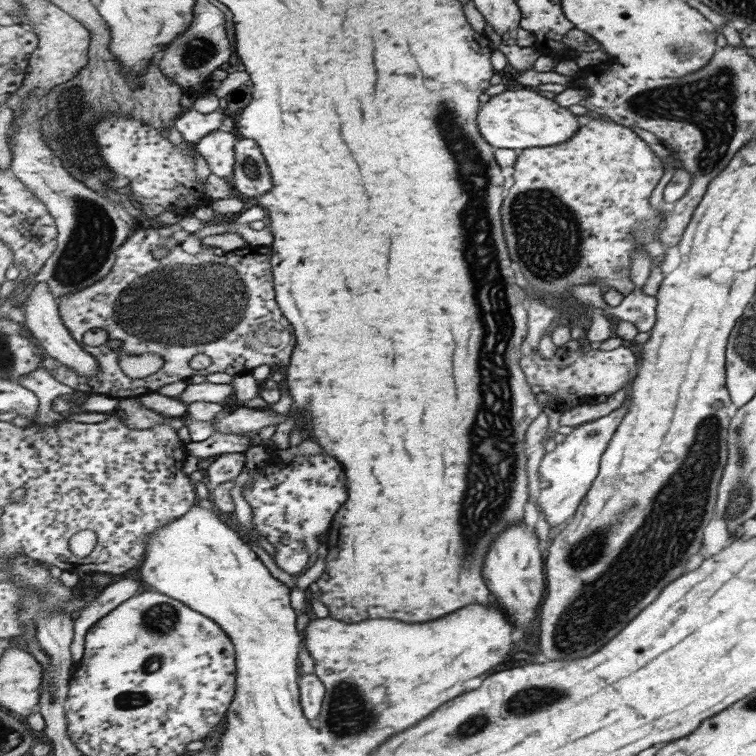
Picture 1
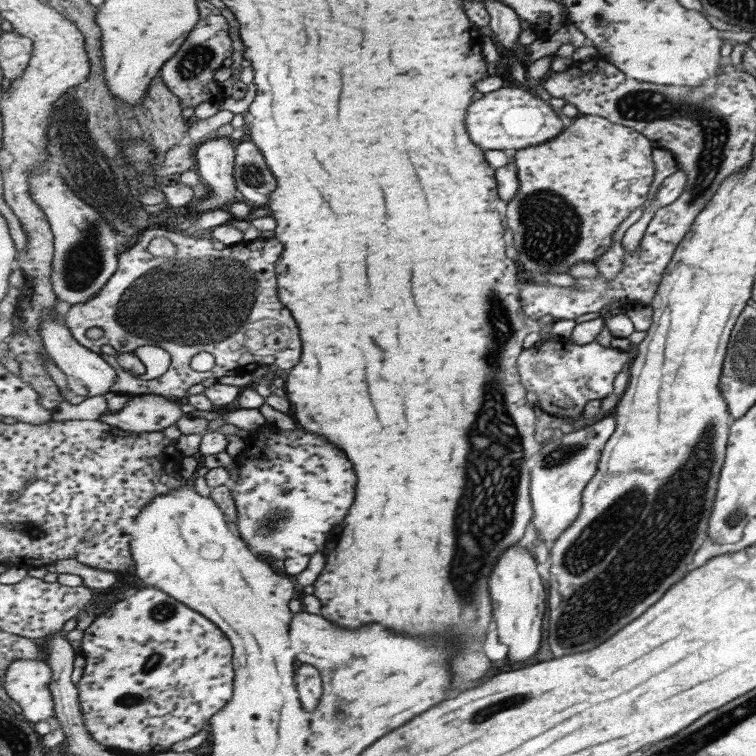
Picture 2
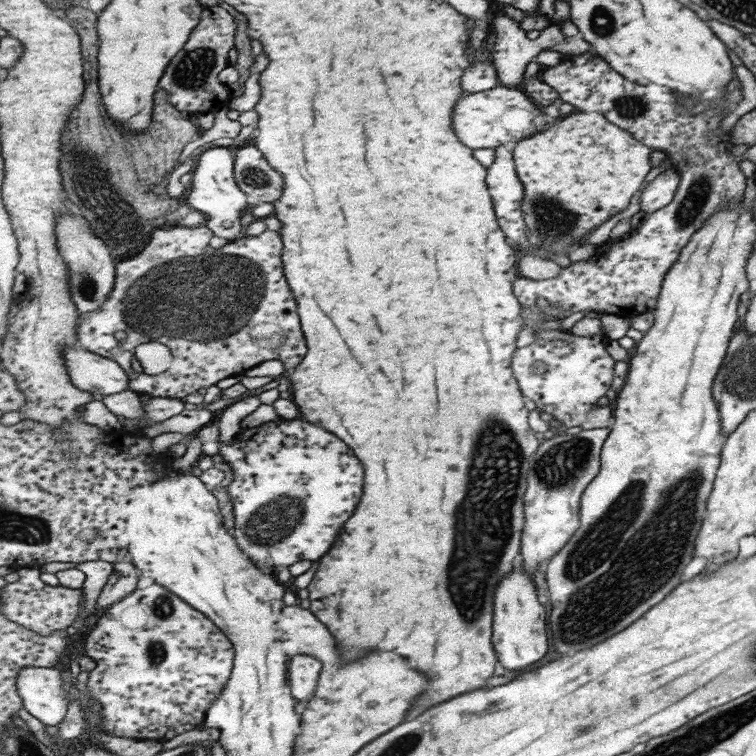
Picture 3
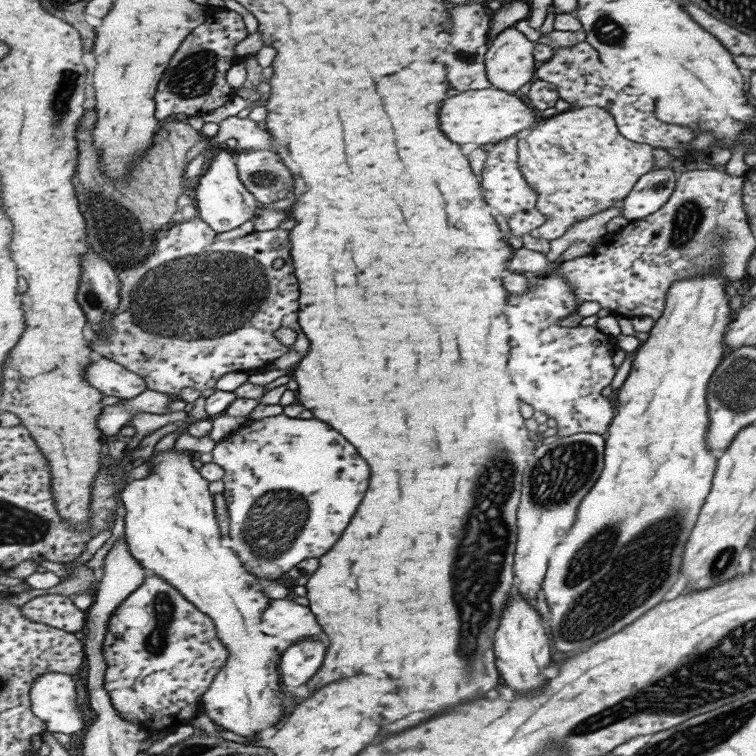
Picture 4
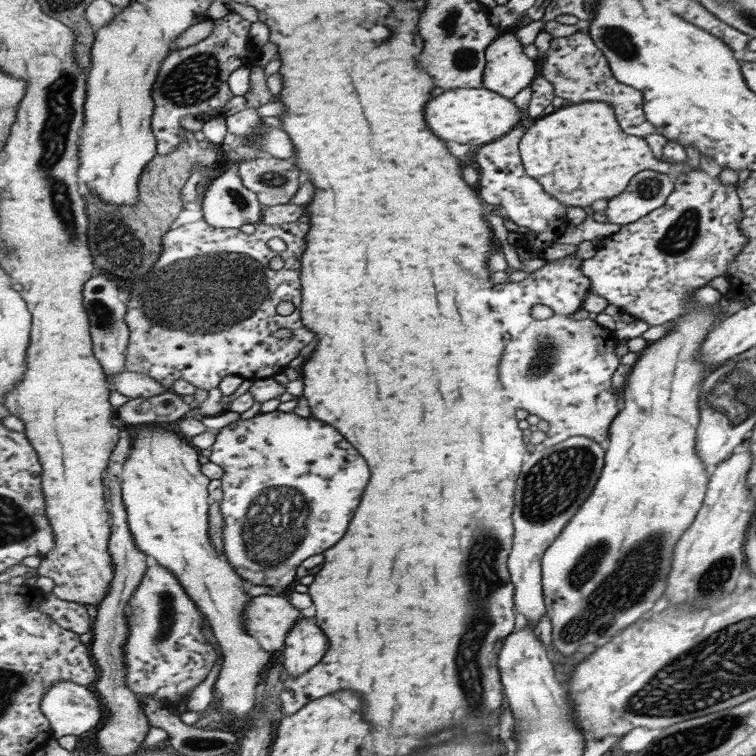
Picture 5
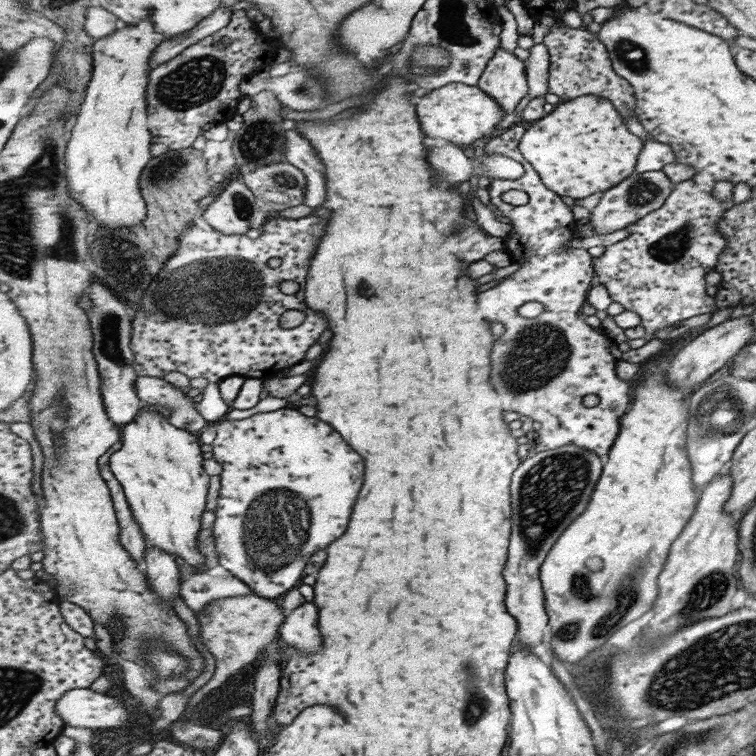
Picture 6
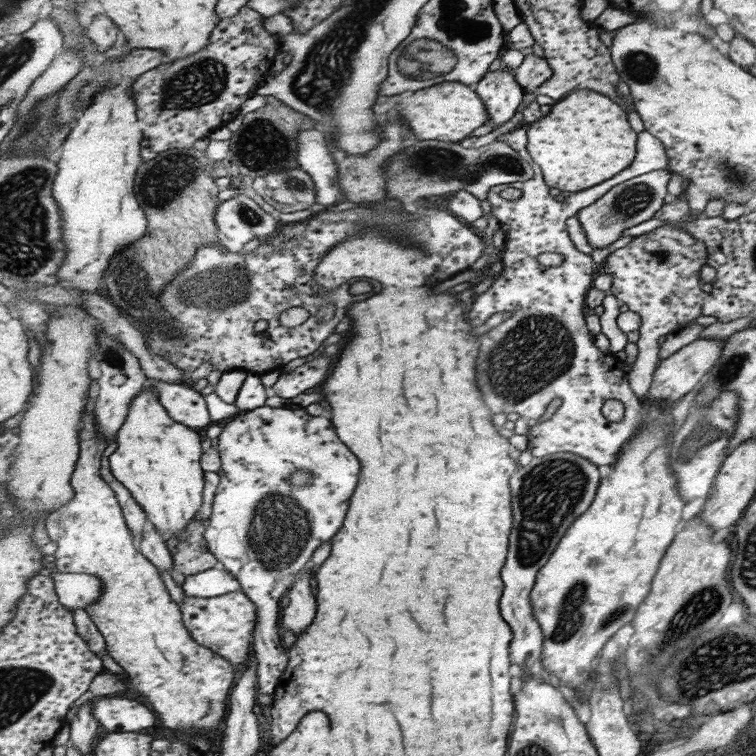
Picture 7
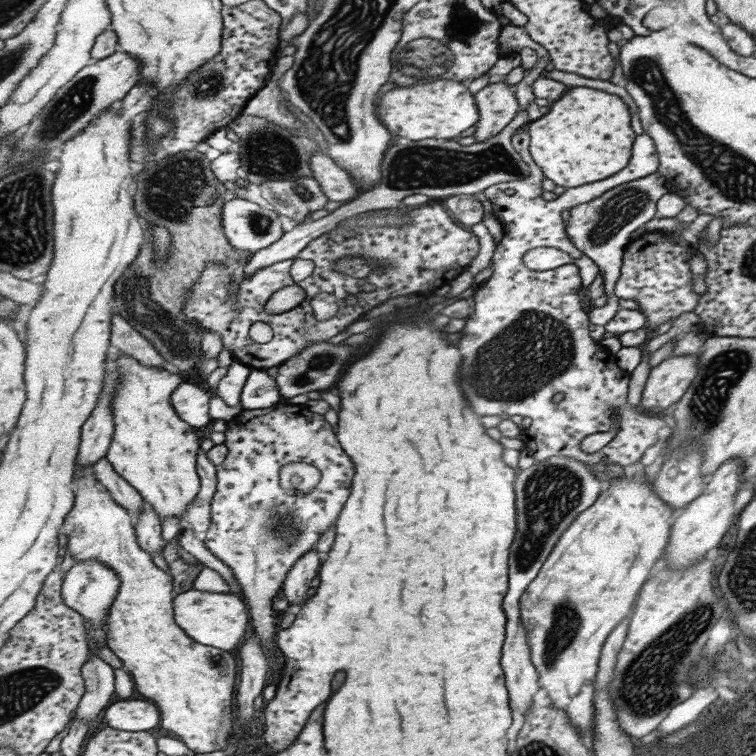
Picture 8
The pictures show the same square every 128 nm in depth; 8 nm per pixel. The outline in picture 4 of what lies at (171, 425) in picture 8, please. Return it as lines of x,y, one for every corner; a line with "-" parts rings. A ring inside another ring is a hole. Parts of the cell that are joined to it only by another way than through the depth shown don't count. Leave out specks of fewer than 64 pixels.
171,447
155,457
151,456
153,467
147,477
127,483
121,494
126,509
125,537
133,556
145,569
153,570
154,575
177,587
198,610
204,611
213,619
215,631
232,656
221,674
217,674
217,682
213,682
212,688
205,693
205,714
218,729
225,729
247,738
259,734
268,726
274,727
281,719
283,722
289,720
289,716
285,716
283,712
283,706
279,704
283,692
280,664
285,646
277,644
275,638
263,634
261,630
261,616
273,602
273,598
265,594
267,582
250,574
231,547
221,546
223,534
220,520
217,518
216,499
210,489
209,479
200,473
200,469
197,470
193,466
194,458
192,453
177,452

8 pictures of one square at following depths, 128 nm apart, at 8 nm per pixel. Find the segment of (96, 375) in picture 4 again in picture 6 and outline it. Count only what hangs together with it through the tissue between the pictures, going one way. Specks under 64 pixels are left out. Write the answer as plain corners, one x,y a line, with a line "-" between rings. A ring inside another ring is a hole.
140,376
137,378
136,389
143,403
171,408
173,426
197,434
212,425
197,409
197,402
187,396
186,390
173,386
164,378

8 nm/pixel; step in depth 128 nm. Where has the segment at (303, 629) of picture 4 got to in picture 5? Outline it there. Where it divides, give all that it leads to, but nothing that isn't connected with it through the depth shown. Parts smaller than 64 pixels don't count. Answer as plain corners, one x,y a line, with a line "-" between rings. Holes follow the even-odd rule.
279,594
258,596
249,601
244,618
249,634
259,640
261,650
269,652
283,650
289,631
295,622
303,619
301,612

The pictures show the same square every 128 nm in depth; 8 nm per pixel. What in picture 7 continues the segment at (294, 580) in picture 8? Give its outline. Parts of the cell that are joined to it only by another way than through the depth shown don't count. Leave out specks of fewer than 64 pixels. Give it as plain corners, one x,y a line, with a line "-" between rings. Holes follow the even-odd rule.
305,568
296,578
293,588
289,589
287,595
290,602
283,609
281,625
296,637
303,633
303,629
309,627
317,614
317,600
313,594
311,578
315,578
315,574
309,568

